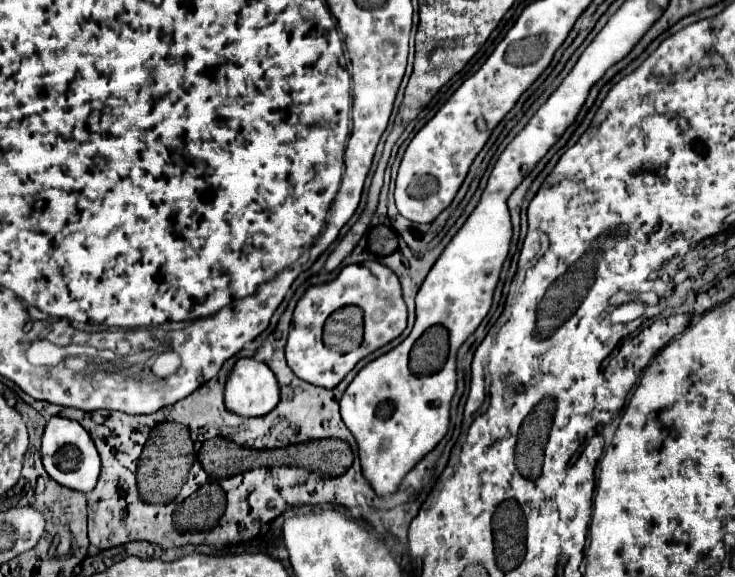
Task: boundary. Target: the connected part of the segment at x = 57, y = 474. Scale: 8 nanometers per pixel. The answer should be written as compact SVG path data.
M60 416L50 418L44 428L40 456L42 456L42 464L46 472L58 484L72 488L72 490L80 490L80 492L90 492L96 486L98 474L100 474L100 456L98 456L98 450L92 438L86 434L86 430L76 420L68 420Z

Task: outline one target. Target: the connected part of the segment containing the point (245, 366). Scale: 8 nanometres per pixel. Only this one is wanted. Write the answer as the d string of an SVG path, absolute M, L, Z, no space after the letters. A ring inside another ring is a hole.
M242 358L228 376L224 400L240 416L264 416L280 402L278 380L264 362Z

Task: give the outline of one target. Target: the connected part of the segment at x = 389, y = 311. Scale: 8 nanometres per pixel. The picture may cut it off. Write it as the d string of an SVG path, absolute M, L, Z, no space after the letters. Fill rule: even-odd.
M380 262L344 266L336 276L336 280L308 288L306 294L296 304L286 344L286 362L292 368L292 372L304 382L322 388L336 388L338 382L358 364L358 360L372 354L390 340L398 338L404 332L404 328L406 328L406 304L402 300L400 282L396 274ZM344 306L360 306L364 310L364 342L360 344L360 348L342 354L322 344L322 326L334 310Z

